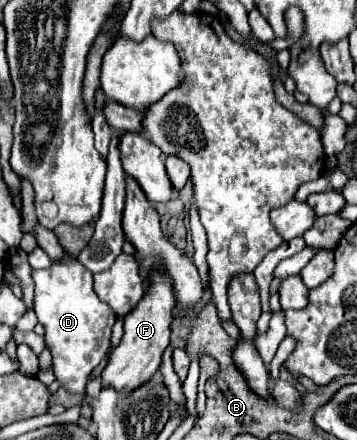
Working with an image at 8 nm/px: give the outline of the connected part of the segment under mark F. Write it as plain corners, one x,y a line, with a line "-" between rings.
154,271
150,275
150,289
146,289
146,295
134,307
134,311
124,317
124,335
118,347
110,353
108,363
102,371
102,387
114,387
116,393
130,395
130,391
138,389
138,385
150,381
150,377
160,367
164,349
170,345
172,309
174,309
172,281
162,271

